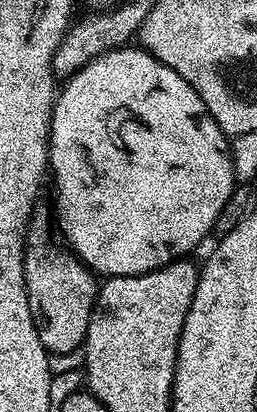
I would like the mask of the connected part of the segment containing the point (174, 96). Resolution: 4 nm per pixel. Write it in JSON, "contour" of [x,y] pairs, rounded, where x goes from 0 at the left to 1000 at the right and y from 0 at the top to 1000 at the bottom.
{"contour":[[[490,112],[440,117],[428,126],[405,126],[385,141],[370,141],[323,170],[265,187],[233,206],[206,245],[206,284],[191,299],[191,405],[187,415],[222,439],[206,456],[222,464],[222,524],[214,515],[214,544],[237,551],[245,570],[268,580],[265,600],[315,638],[335,641],[381,672],[432,670],[537,670],[560,660],[607,660],[611,653],[658,641],[673,631],[696,631],[739,619],[735,609],[794,578],[817,570],[837,549],[837,529],[852,529],[852,510],[899,481],[914,454],[907,388],[895,379],[895,342],[875,318],[821,286],[790,238],[712,199],[665,160],[642,160],[619,150],[584,126],[545,112]]]}

